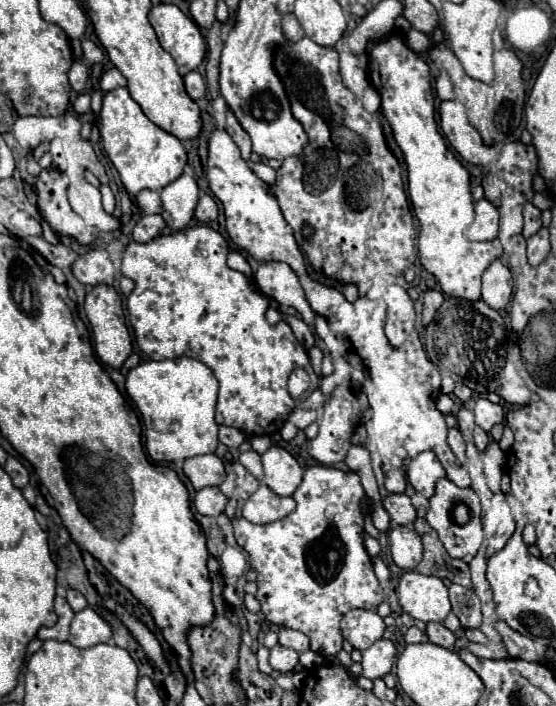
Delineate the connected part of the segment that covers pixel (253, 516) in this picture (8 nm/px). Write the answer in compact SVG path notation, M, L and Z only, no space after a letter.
M261 484L249 496L249 500L243 504L241 514L249 522L269 524L269 522L275 522L279 518L285 518L293 510L295 510L295 500L293 498L277 496L265 484Z

